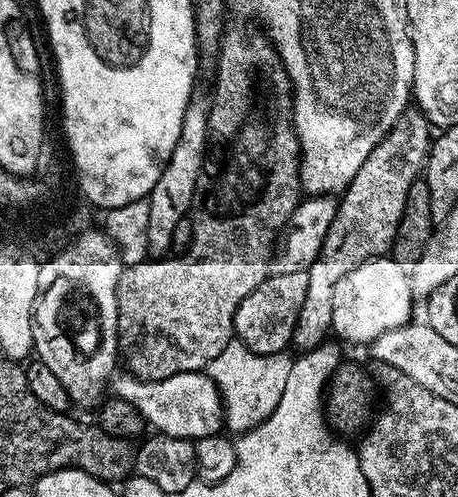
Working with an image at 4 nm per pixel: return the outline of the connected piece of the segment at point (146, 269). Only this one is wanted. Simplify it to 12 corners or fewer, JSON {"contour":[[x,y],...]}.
{"contour":[[222,30],[190,245],[125,266],[120,361],[205,370],[300,204],[294,87]]}

